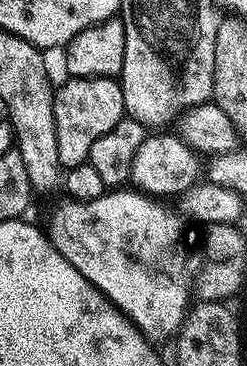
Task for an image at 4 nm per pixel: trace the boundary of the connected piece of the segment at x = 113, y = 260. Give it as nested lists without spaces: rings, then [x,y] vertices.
[[[113,189],[103,197],[99,197],[95,201],[87,201],[86,203],[68,197],[62,198],[62,200],[62,203],[54,209],[53,216],[49,219],[49,227],[47,226],[49,240],[53,242],[55,249],[59,249],[59,253],[63,253],[63,257],[67,257],[67,261],[71,261],[71,265],[75,265],[75,269],[79,269],[79,273],[83,273],[83,277],[87,277],[87,281],[91,281],[91,285],[99,288],[145,334],[146,339],[158,341],[157,339],[165,339],[169,334],[170,338],[174,333],[180,331],[181,323],[185,320],[185,316],[191,306],[191,279],[188,274],[185,276],[185,251],[181,248],[182,216],[176,210],[172,209],[171,211],[167,207],[161,208],[157,204],[160,202],[156,198],[150,197],[136,189]]]

